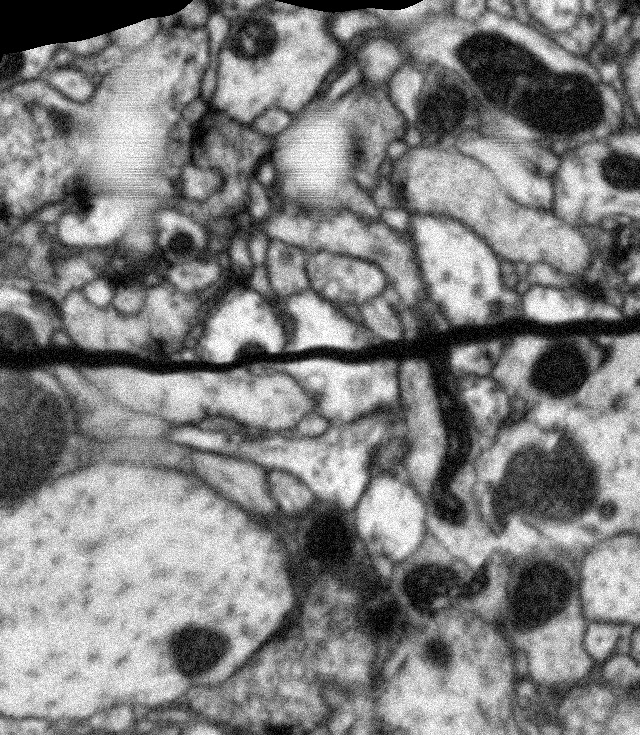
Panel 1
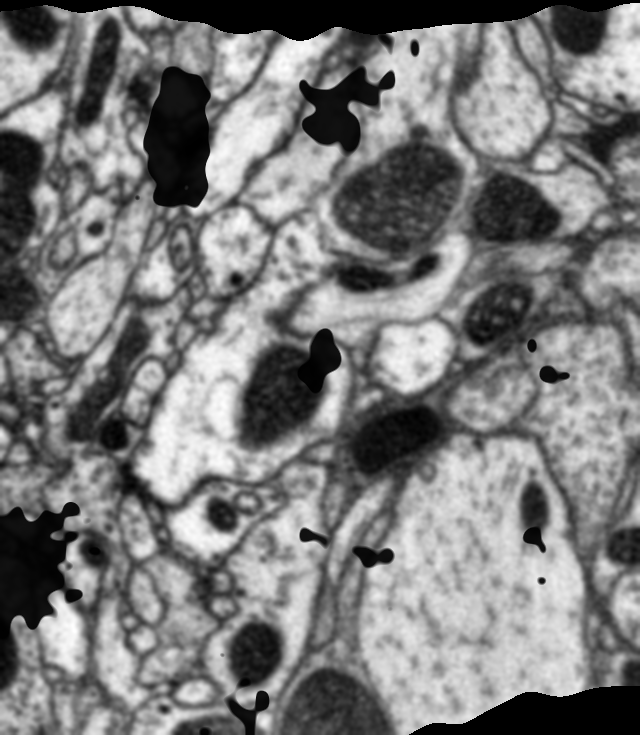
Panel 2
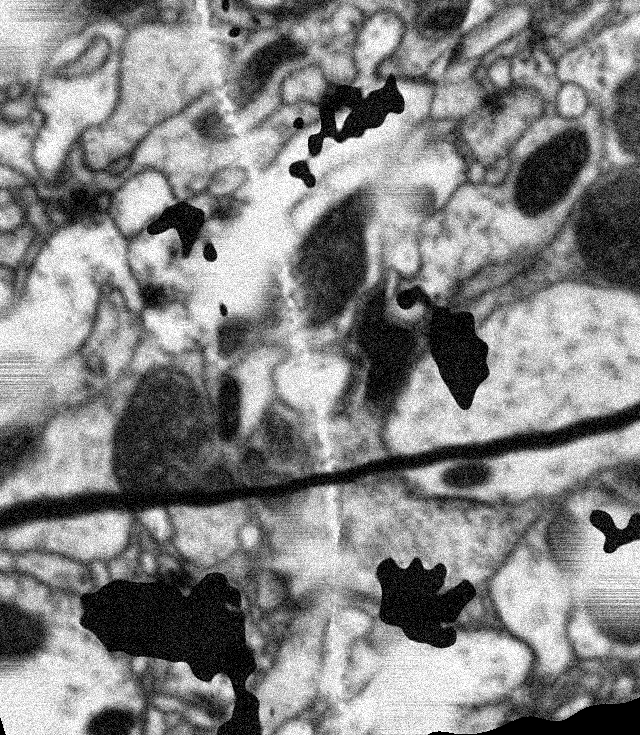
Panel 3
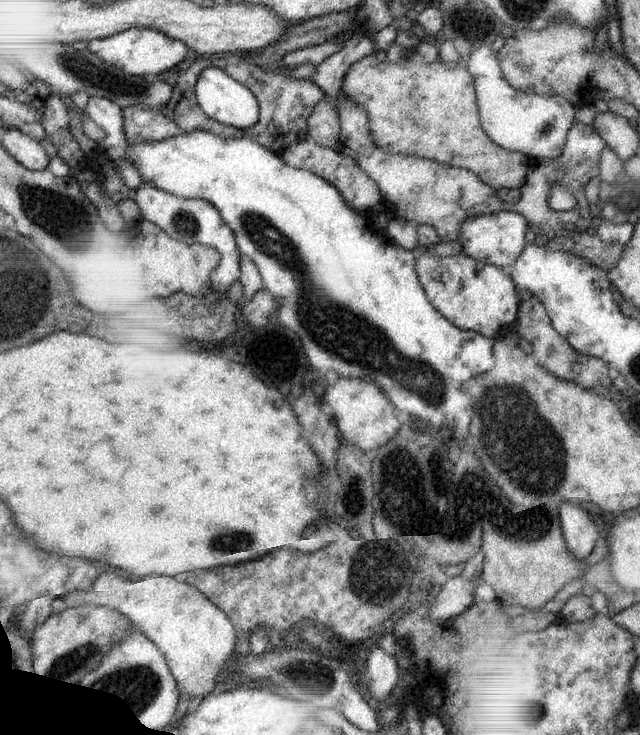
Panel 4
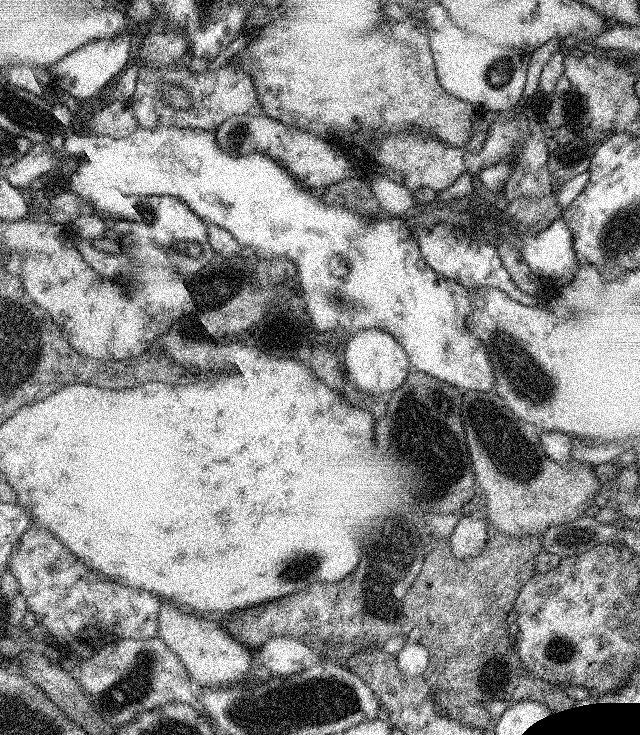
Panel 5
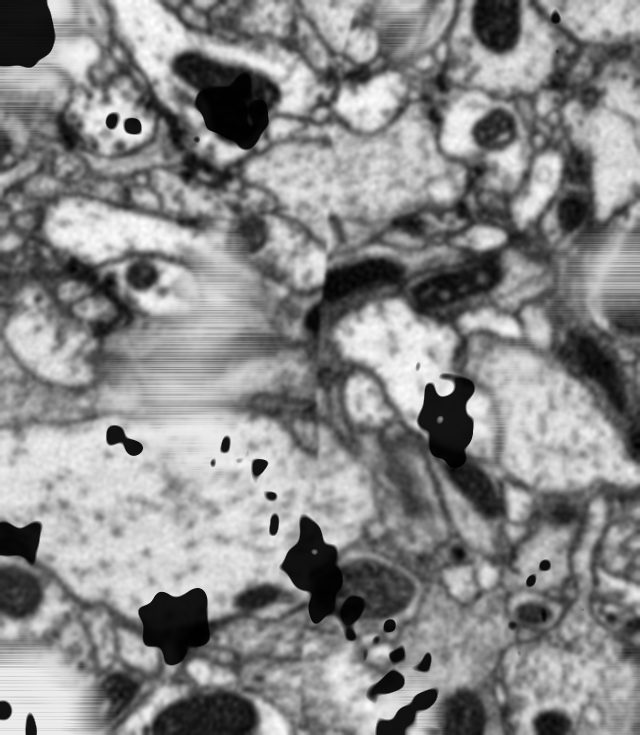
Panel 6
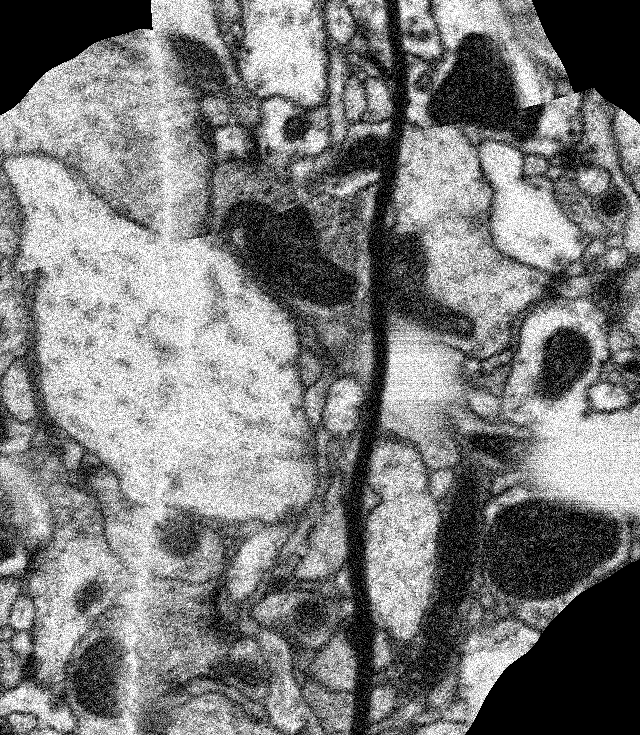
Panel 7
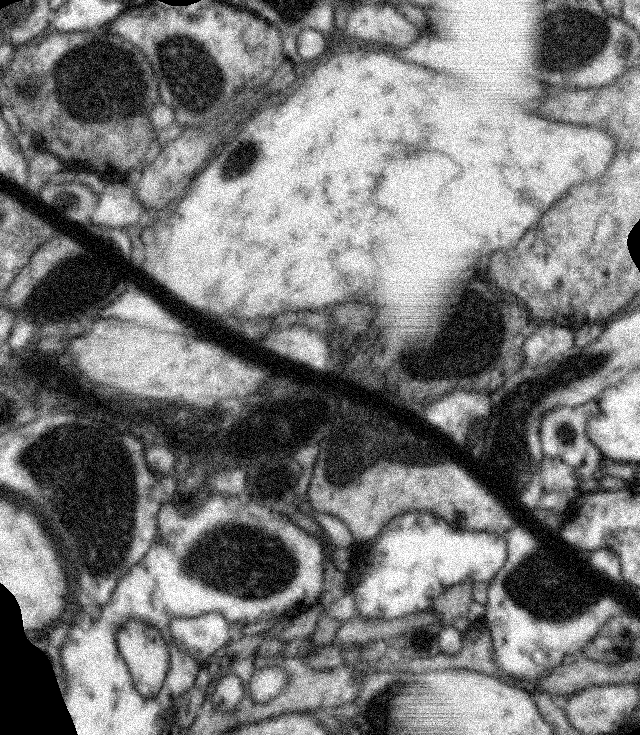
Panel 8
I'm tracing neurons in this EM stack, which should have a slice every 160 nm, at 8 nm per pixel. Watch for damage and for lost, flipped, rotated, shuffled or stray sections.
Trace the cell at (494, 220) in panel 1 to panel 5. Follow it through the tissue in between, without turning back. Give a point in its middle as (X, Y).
(311, 75)

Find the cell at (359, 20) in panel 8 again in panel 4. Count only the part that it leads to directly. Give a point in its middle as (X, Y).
(196, 637)

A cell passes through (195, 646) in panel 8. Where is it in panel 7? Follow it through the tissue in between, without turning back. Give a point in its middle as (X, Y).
(606, 397)

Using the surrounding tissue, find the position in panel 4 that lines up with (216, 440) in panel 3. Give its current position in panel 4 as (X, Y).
(462, 471)

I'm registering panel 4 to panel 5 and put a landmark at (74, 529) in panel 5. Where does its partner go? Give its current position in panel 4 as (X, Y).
(40, 482)

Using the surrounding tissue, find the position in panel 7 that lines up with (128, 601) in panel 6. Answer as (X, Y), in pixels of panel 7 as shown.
(41, 365)

